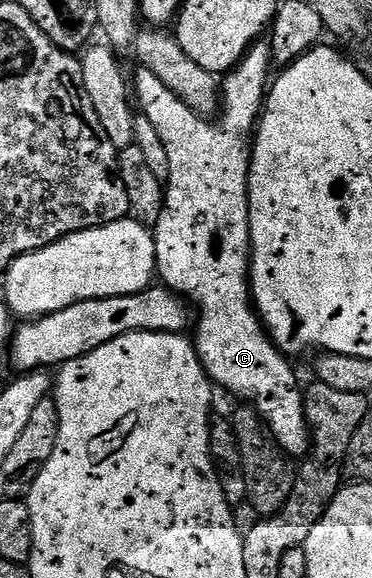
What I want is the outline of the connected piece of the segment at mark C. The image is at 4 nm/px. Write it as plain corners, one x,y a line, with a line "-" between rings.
263,42
252,44
242,62
222,77
221,115
216,120
199,116
189,110
189,106
185,106
185,102
181,102
181,98
177,98
177,94
173,94
173,90
169,90
169,86
165,86
165,82
157,78
157,74
144,67
140,67
138,71
135,80
133,76
134,99
138,107
139,104
143,107
140,108
142,115
149,118
154,129
160,134
169,156
169,176
165,181
161,218
153,226
158,279
163,279
160,281
183,297
197,313
193,324
195,353
203,361
203,368
212,381
218,387
220,384
225,391
240,396
243,399
240,401
255,408
275,435
275,441
283,447
288,456
306,457
311,451
313,441
303,405
305,392
301,384
299,388
299,380
291,369
292,361
272,342
255,310
249,279
251,227
247,205
247,173
251,171
253,133
265,108
269,77
273,72
271,49

